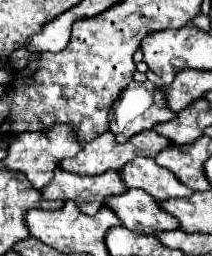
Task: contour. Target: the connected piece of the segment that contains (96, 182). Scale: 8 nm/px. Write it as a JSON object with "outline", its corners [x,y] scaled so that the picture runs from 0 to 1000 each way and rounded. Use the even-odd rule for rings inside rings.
{"outline":[[[269,656],[250,703],[193,734],[193,773],[297,789],[344,781],[363,789],[373,828],[439,844],[514,758],[580,758],[590,742],[599,734],[542,664],[467,688],[363,688]]]}

